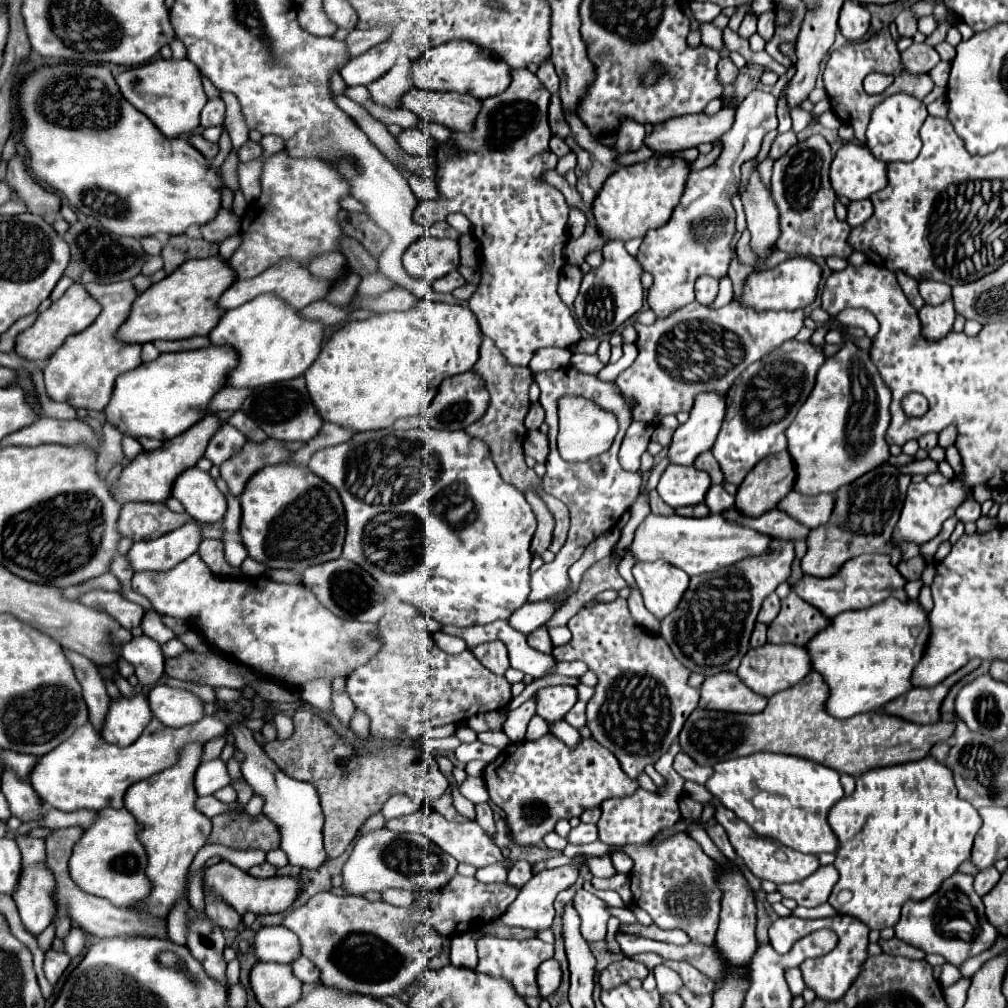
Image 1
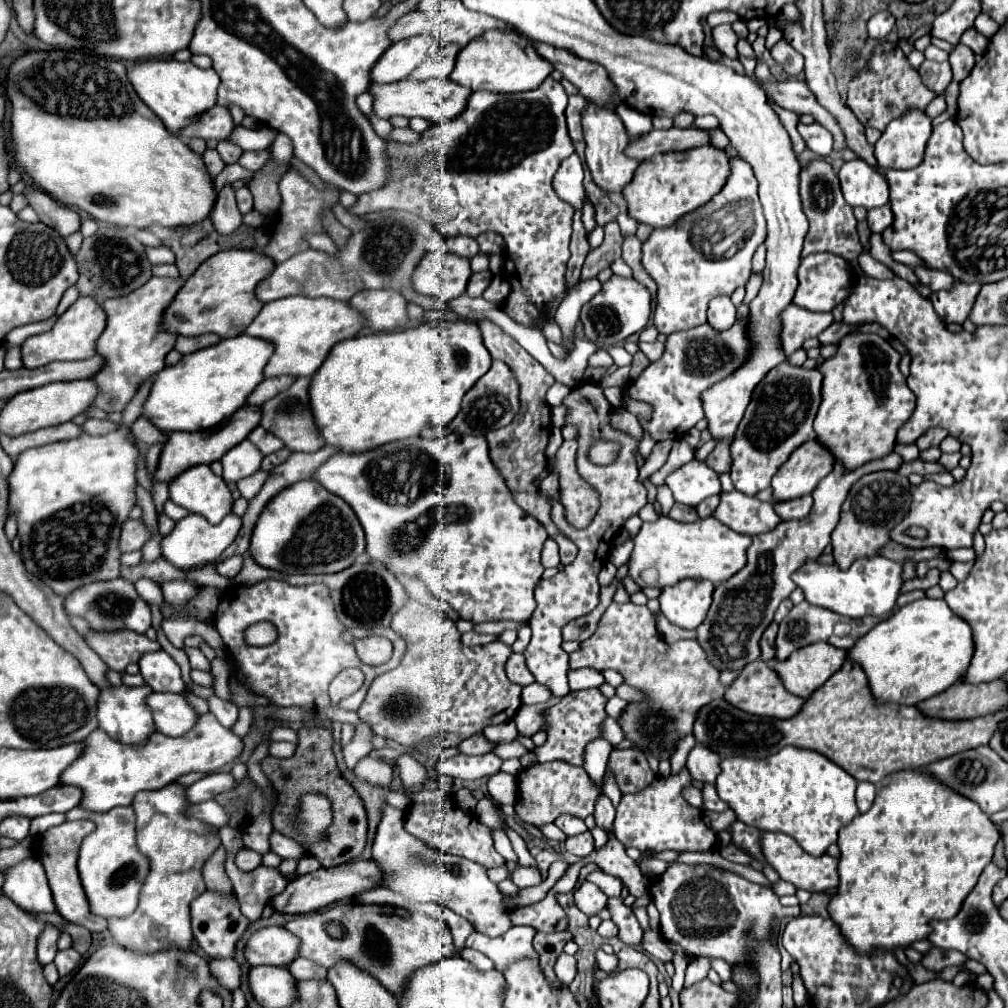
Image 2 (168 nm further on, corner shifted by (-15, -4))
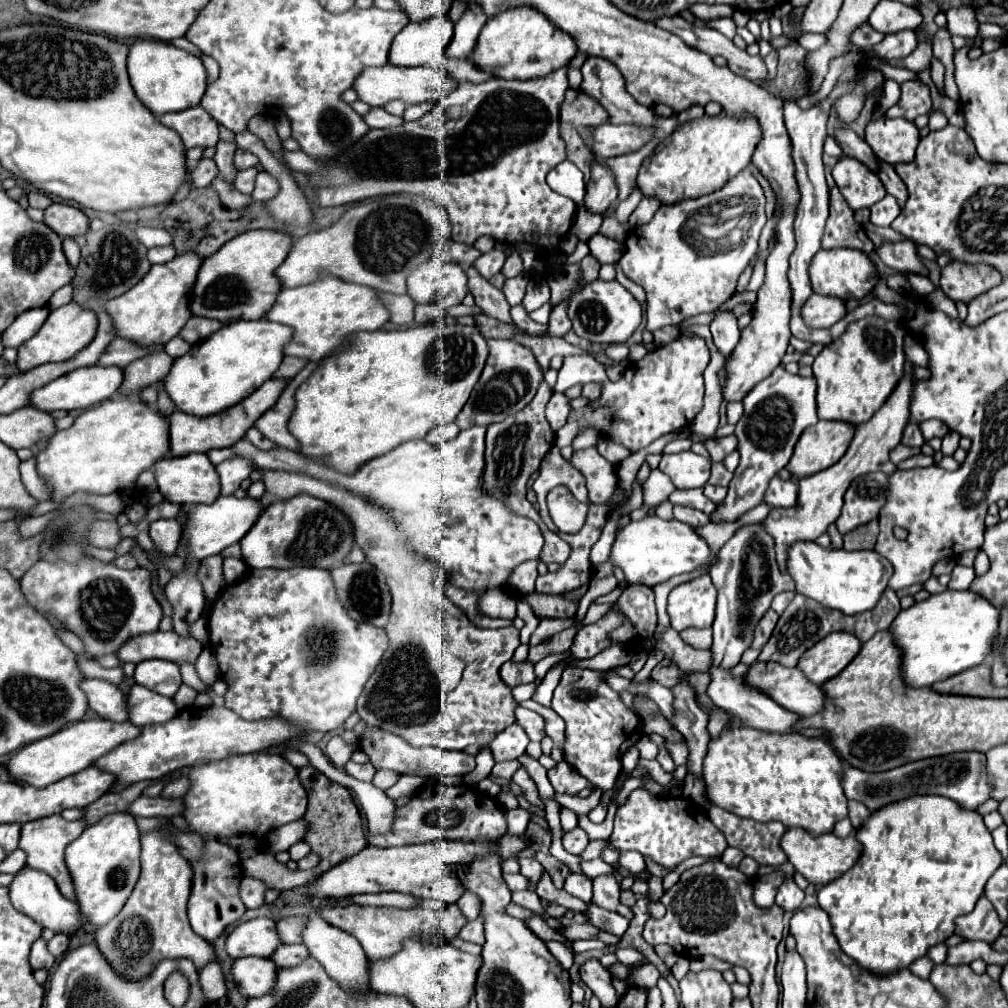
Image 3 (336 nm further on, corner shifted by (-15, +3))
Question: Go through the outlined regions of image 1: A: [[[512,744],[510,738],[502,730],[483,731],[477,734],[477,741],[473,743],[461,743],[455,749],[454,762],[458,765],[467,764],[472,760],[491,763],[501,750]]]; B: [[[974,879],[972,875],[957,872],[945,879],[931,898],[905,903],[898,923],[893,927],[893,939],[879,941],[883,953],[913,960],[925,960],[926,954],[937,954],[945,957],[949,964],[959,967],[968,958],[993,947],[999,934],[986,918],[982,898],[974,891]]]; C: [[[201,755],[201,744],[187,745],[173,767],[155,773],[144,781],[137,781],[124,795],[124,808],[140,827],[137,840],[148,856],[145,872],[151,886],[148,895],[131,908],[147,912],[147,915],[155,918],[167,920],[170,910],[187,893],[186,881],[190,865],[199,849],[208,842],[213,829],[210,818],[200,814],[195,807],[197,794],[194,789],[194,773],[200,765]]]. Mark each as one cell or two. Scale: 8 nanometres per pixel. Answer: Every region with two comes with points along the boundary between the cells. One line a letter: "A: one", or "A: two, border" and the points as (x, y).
A: two, border (477, 740), (479, 739), (486, 744), (496, 746), (500, 750)
B: two, border (895, 936), (917, 948), (921, 948), (926, 953)
C: one

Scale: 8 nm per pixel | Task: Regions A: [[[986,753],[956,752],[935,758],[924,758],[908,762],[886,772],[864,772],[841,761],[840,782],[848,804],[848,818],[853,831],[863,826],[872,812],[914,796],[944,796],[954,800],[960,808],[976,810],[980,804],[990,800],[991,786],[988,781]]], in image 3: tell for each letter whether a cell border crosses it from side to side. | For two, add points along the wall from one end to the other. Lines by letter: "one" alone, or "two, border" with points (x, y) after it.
A: two, border (848, 801), (850, 799), (860, 801), (871, 812)

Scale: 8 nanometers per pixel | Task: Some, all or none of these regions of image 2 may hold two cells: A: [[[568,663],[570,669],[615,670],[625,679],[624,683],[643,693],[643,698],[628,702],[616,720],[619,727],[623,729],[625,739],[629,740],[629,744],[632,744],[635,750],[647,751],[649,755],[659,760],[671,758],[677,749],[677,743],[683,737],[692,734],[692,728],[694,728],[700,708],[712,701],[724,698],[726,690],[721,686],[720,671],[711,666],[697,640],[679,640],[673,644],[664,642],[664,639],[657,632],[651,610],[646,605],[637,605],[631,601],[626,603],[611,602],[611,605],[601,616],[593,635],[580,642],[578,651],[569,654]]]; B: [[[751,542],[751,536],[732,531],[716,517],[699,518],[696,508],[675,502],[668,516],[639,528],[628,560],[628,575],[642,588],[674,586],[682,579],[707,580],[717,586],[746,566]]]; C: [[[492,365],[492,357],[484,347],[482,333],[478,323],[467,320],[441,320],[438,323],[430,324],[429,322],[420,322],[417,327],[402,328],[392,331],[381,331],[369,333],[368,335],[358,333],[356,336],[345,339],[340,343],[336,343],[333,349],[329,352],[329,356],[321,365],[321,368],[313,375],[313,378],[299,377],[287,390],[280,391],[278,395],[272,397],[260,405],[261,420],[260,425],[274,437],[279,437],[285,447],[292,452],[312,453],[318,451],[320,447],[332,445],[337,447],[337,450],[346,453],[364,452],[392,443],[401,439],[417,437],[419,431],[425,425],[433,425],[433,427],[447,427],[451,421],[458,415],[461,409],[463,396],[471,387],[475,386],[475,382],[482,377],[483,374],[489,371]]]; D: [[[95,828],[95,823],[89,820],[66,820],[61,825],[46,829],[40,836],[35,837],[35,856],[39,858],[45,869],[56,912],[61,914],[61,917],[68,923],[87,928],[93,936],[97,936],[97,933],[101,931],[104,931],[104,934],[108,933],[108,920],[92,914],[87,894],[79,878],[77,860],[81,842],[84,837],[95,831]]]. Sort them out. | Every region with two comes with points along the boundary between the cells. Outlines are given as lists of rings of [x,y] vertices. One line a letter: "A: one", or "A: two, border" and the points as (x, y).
A: one
B: two, border (667, 516), (680, 521), (694, 521), (700, 518)
C: two, border (312, 378), (308, 388), (310, 408), (313, 413), (314, 425), (326, 443)
D: one

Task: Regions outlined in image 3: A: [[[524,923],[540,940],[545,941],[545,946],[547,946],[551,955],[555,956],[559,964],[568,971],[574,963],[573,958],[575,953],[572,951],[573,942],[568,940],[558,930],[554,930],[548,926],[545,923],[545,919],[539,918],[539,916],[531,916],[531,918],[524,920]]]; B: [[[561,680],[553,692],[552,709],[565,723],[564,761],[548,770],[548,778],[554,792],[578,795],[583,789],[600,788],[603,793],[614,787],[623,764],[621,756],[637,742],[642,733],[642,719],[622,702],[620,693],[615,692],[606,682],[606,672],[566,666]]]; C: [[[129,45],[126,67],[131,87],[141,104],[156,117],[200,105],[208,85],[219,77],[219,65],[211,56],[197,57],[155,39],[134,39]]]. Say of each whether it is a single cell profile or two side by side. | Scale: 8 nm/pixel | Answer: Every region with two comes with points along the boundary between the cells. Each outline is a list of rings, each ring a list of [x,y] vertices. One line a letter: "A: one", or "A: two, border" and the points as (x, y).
A: two, border (545, 941), (557, 940), (571, 949)
B: two, border (564, 761), (567, 761), (595, 787)
C: two, border (201, 57), (205, 71), (208, 84)

